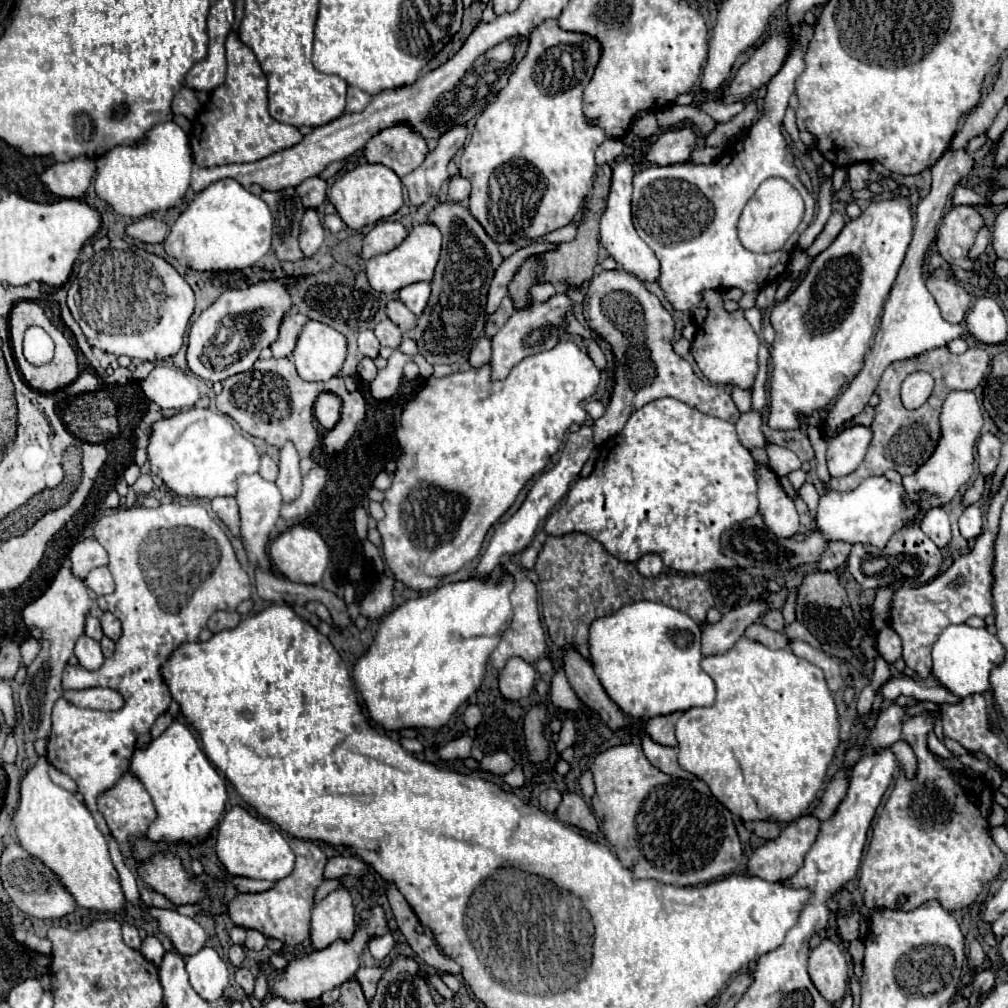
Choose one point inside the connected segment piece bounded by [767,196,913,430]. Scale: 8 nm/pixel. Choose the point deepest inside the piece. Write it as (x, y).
(825, 328)

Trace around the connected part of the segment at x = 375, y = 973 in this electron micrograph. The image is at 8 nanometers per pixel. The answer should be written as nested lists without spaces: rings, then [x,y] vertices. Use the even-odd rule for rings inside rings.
[[[361,966],[361,968],[353,974],[353,978],[361,984],[363,994],[365,994],[365,998],[367,998],[369,1004],[371,1004],[371,1000],[373,1000],[373,996],[375,996],[377,982],[383,978],[383,974],[385,974],[385,968],[381,968],[381,966],[373,966],[373,968]]]

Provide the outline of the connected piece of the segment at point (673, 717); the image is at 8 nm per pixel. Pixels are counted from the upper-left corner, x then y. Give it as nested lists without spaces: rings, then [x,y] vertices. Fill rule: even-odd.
[[[679,712],[669,714],[669,716],[655,716],[649,718],[645,724],[647,736],[651,736],[653,742],[661,746],[675,746],[675,722],[679,720]]]

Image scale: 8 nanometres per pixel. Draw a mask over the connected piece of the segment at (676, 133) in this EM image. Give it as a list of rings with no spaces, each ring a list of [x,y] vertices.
[[[689,126],[681,130],[667,130],[657,136],[647,152],[647,160],[657,166],[669,166],[677,162],[685,162],[695,146],[695,134]]]

